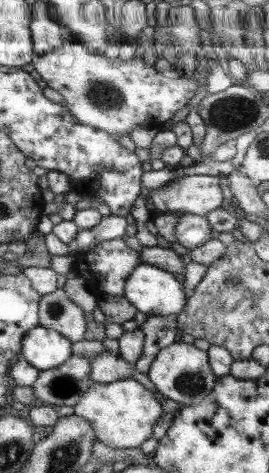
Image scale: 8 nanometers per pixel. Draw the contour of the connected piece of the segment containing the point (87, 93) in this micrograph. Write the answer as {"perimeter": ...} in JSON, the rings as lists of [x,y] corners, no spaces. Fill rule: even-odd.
{"perimeter":[[[76,41],[69,43],[68,46],[53,49],[51,52],[38,55],[33,59],[32,64],[35,72],[40,74],[51,91],[55,91],[62,96],[61,104],[70,114],[81,124],[92,126],[96,129],[108,132],[112,139],[118,142],[118,136],[121,133],[127,133],[125,130],[135,128],[135,126],[151,126],[153,124],[153,116],[157,120],[157,124],[165,122],[167,118],[171,118],[171,114],[175,114],[175,110],[179,110],[181,106],[185,106],[185,102],[195,94],[199,81],[197,79],[208,75],[208,70],[198,72],[195,69],[193,76],[178,77],[177,79],[165,78],[159,72],[153,70],[153,66],[143,66],[141,56],[138,54],[129,61],[115,58],[103,58],[97,56],[97,53],[91,52]]]}

